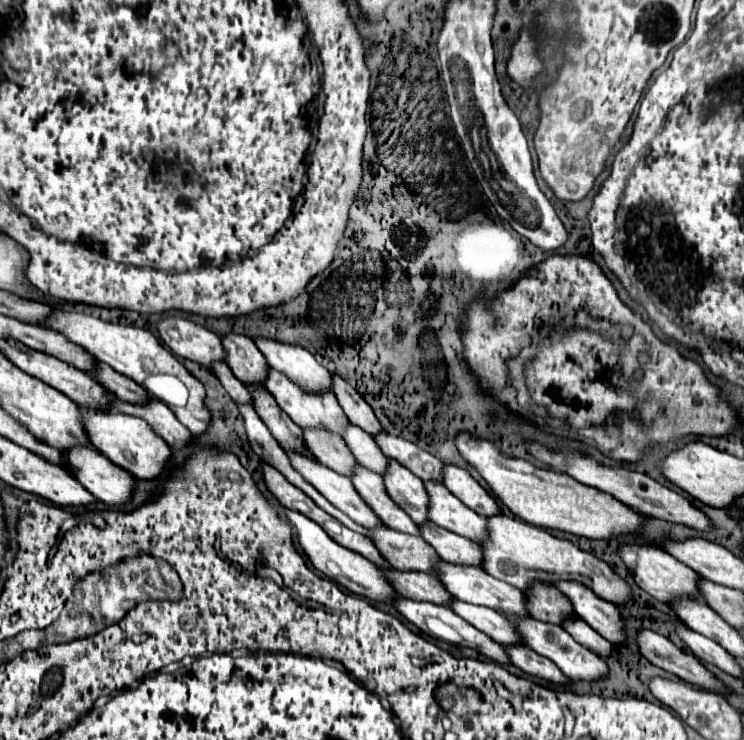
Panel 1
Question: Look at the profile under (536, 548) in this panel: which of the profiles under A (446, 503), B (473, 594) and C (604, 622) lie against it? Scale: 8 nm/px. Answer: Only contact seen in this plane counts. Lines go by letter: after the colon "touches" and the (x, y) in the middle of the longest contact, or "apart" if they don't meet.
A: touches (485, 529)
B: touches (501, 580)
C: touches (588, 588)

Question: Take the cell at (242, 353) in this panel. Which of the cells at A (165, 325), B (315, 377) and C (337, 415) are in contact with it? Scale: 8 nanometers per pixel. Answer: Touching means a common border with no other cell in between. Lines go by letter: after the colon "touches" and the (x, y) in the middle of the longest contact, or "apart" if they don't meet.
A: touches (222, 348)
B: touches (260, 351)
C: touches (264, 376)

